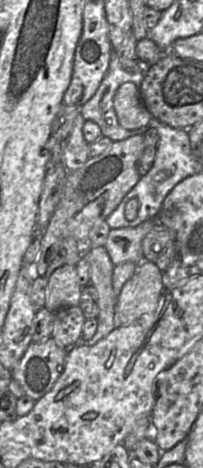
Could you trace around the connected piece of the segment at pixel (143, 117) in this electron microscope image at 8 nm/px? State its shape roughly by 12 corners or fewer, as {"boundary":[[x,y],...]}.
{"boundary":[[124,83],[113,104],[126,130],[153,119],[142,103],[139,87]]}

